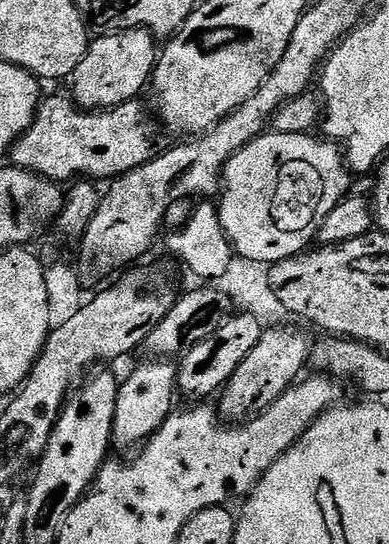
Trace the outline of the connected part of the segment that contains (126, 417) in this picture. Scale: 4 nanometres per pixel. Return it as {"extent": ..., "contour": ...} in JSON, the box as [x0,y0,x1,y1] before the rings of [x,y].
{"extent":[111,360,177,447],"contour":[[[171,360],[143,362],[131,375],[122,379],[111,433],[114,445],[142,447],[165,424],[177,399],[177,366]]]}

